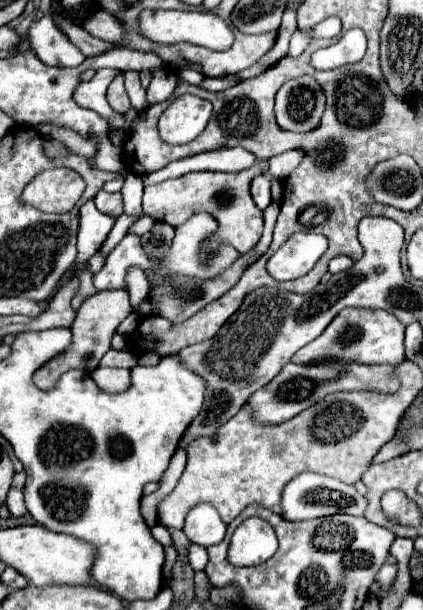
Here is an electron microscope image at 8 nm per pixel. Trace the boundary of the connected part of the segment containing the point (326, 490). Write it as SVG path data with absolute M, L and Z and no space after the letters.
M302 473L284 487L282 509L284 509L284 517L288 521L316 519L316 517L334 515L334 513L348 513L348 515L354 515L354 517L362 517L364 511L366 511L366 497L356 493L356 489L352 485L346 485L338 479L322 477L322 475L316 475L316 473Z

